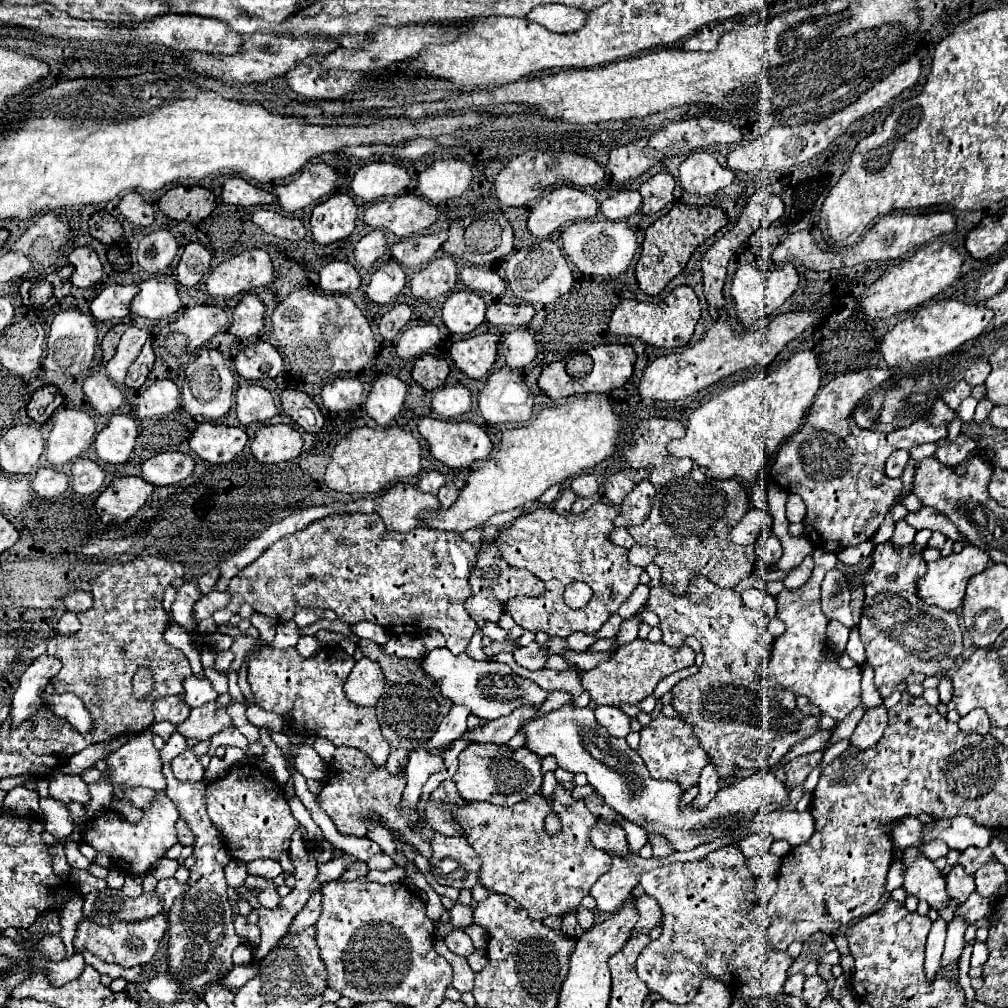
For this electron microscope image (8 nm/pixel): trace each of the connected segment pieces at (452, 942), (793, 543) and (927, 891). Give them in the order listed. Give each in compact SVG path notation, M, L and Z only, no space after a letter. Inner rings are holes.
M454 931L444 938L446 947L462 957L468 957L474 951L474 945L470 941L470 937L464 931Z
M786 537L786 551L780 559L778 569L792 569L796 565L800 565L800 561L810 555L814 551L814 547L808 543L806 537Z
M908 847L902 853L902 877L904 877L904 891L906 895L916 897L918 901L926 901L932 909L948 909L956 907L956 899L948 897L946 893L946 875L936 869L934 861L930 861L920 847Z

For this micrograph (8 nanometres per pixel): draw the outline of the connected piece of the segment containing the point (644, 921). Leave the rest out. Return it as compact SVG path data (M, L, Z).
M648 895L636 897L636 911L638 911L638 921L634 925L634 933L650 933L650 929L658 927L662 923L662 911L656 899Z

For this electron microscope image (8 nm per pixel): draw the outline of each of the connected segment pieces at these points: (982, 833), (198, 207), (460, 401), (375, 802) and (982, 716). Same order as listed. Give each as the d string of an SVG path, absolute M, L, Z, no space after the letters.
M966 815L952 817L952 819L936 819L932 817L932 823L922 823L924 827L924 843L930 841L944 841L950 849L964 851L970 845L986 847L990 837L996 833L996 829L980 827Z
M174 187L162 195L160 211L174 221L198 223L216 207L216 195L204 187Z
M452 385L434 391L432 411L438 413L440 417L454 419L466 413L468 409L470 409L470 391L464 385Z
M338 747L334 753L332 763L328 763L331 768L329 772L331 778L327 785L322 787L320 795L316 795L316 803L328 813L328 817L334 821L336 829L342 835L356 835L356 837L366 837L366 827L362 823L364 817L368 817L368 811L376 811L382 821L386 823L386 827L394 829L400 833L402 841L412 843L424 857L430 857L430 837L432 833L442 833L442 835L464 835L464 831L460 829L458 823L454 823L452 813L448 809L444 809L440 803L456 803L456 805L464 805L466 801L460 799L456 787L452 785L440 785L434 791L434 797L430 797L428 805L426 805L426 821L422 825L422 833L416 835L414 831L410 831L410 823L418 819L416 809L398 809L398 803L402 799L402 791L406 787L406 777L404 775L390 775L386 771L386 767L376 767L366 755L362 755L362 751L358 749L348 749L348 747Z
M972 709L968 715L960 717L958 727L964 733L980 733L980 735L984 735L990 729L990 721L988 721L988 715L986 715L984 709Z

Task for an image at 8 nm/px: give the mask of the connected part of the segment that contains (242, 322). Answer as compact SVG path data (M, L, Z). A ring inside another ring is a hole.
M246 295L234 309L230 333L238 339L248 339L250 335L256 335L264 327L264 311L264 303L258 297Z

